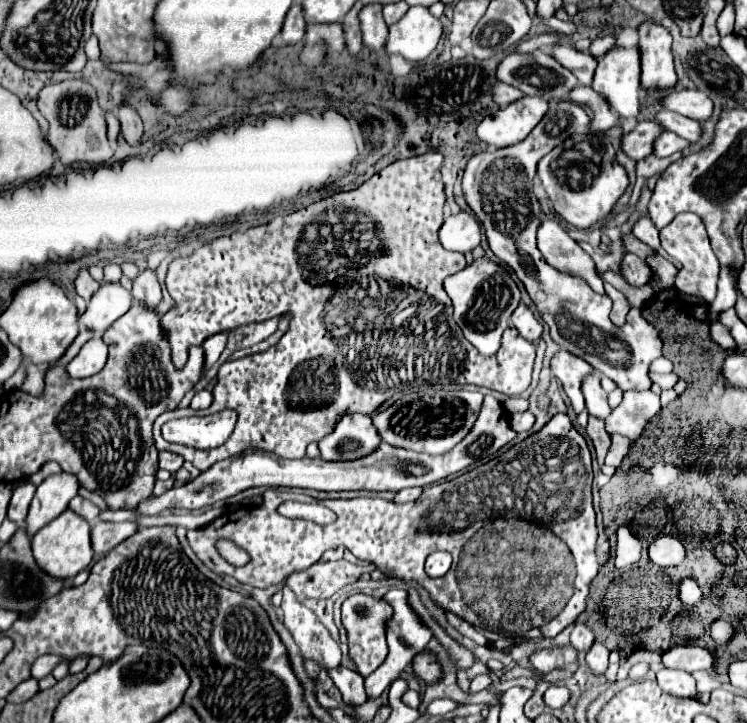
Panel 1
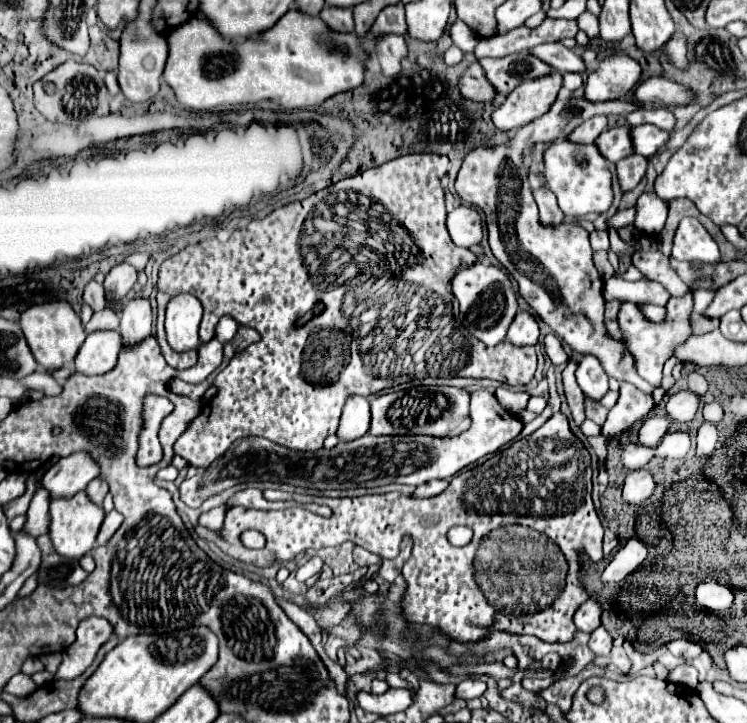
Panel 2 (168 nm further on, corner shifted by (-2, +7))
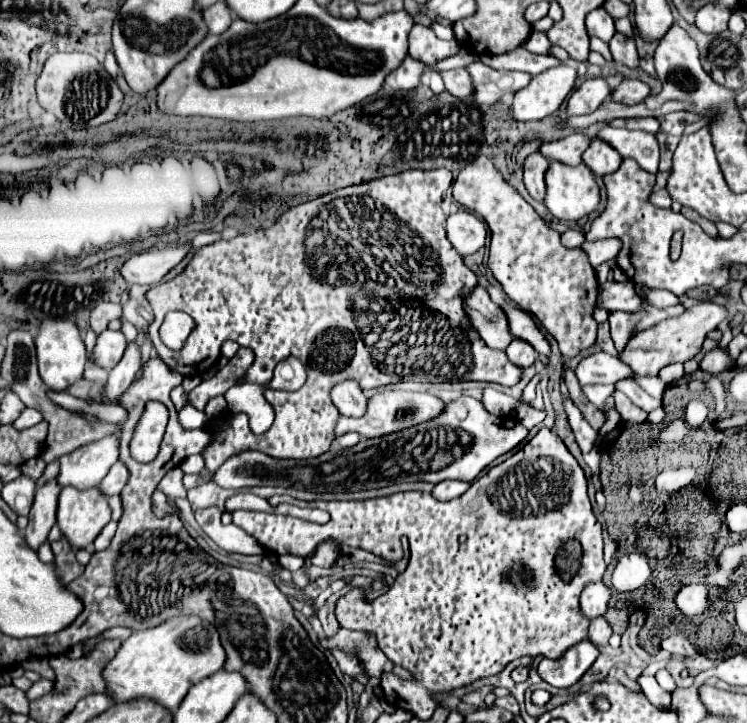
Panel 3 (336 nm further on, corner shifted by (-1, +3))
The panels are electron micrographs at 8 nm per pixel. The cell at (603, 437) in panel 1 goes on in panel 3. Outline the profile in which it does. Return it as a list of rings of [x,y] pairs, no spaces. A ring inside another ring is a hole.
[[[567,371],[567,373],[565,373],[565,385],[567,385],[567,389],[569,389],[569,395],[571,395],[573,403],[581,409],[581,413],[583,413],[583,417],[589,421],[589,425],[595,427],[595,429],[603,427],[605,415],[583,395],[583,391],[581,391],[581,387],[579,387],[577,377],[575,377],[573,371]]]

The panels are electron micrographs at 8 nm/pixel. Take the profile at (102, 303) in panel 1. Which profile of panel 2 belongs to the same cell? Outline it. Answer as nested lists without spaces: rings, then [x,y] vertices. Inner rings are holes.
[[[118,263],[112,267],[112,271],[106,275],[106,289],[114,293],[118,299],[122,299],[136,283],[138,279],[138,269],[128,265],[128,263]]]

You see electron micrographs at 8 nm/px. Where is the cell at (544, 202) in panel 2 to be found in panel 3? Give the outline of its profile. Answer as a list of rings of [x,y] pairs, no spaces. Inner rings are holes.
[[[531,153],[525,159],[525,187],[529,191],[529,195],[533,199],[537,199],[539,203],[545,201],[545,171],[547,171],[549,163],[545,161],[545,157],[541,153]]]

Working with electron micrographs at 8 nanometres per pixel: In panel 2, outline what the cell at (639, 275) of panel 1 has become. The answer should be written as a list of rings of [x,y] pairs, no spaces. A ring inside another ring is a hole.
[[[636,251],[632,255],[632,265],[652,281],[662,283],[672,297],[684,295],[688,291],[686,283],[670,267],[670,259],[662,251]]]

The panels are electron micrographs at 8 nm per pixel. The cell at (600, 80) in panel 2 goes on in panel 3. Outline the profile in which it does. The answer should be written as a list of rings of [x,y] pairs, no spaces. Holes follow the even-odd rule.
[[[603,77],[587,79],[573,95],[569,97],[567,103],[567,115],[587,115],[593,113],[607,97],[611,97],[613,89]]]

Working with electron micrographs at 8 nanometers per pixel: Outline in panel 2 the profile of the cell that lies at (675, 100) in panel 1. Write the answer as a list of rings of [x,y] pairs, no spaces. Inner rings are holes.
[[[650,77],[634,89],[634,99],[640,103],[686,103],[690,97],[686,87],[668,81],[666,77]]]

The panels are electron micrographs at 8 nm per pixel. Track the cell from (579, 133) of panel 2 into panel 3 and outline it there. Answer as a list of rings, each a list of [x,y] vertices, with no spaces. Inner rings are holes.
[[[571,133],[559,141],[543,143],[541,153],[555,161],[563,161],[567,165],[577,165],[577,163],[581,163],[581,155],[589,147],[589,143],[591,143],[591,139],[585,133]]]

